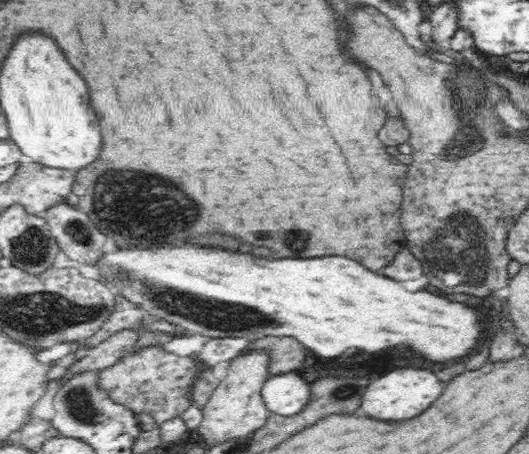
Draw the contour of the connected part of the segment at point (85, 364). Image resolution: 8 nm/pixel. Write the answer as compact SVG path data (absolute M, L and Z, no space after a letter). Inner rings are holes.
M123 328L117 334L91 347L84 357L67 368L64 379L67 379L69 375L76 374L77 371L87 371L90 369L99 371L116 364L126 354L121 348L125 346L128 350L136 349L138 338L140 338L140 334L136 335L132 333L132 329Z

